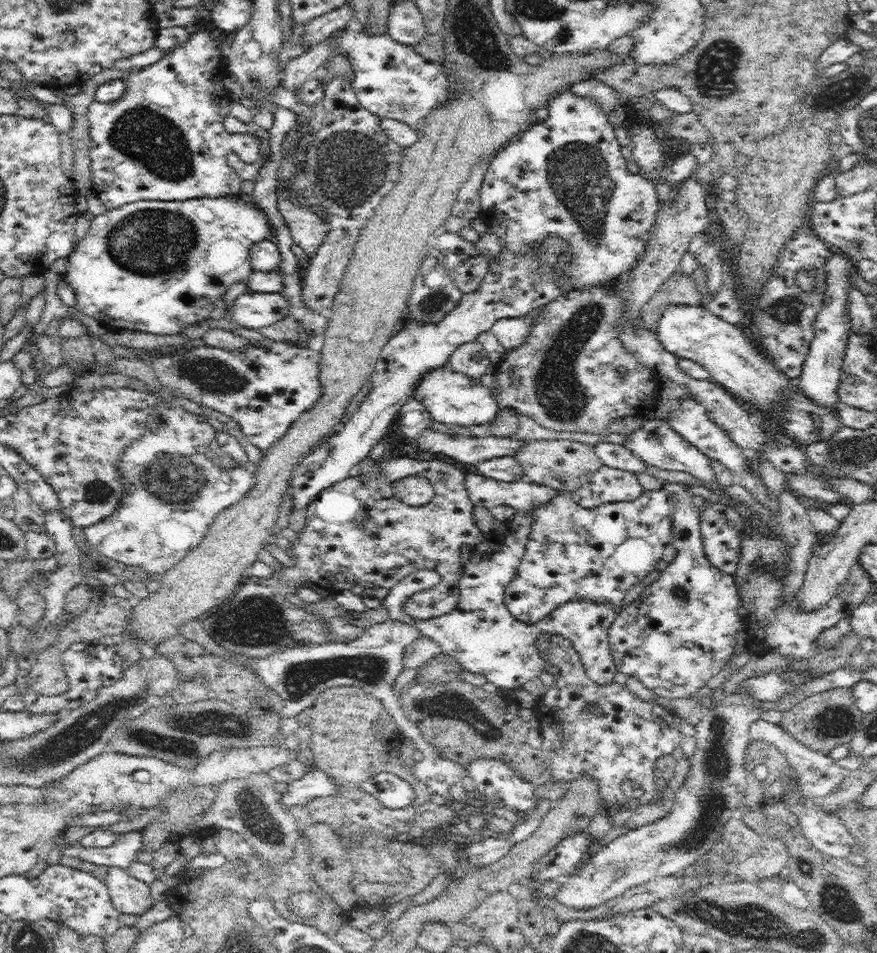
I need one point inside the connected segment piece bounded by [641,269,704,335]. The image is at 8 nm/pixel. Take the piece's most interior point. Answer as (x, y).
(680, 289)

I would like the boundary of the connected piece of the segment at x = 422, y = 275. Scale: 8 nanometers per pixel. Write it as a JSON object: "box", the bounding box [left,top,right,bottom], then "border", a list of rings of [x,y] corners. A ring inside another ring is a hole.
{"box":[407,253,463,324],"border":[[[429,253],[415,276],[407,301],[408,319],[438,324],[460,303],[463,292],[453,283],[449,272]]]}

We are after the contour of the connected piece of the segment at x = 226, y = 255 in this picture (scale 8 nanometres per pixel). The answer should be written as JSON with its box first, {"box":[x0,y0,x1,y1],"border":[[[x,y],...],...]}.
{"box":[64,197,273,336],"border":[[[230,197],[194,198],[191,200],[167,202],[138,200],[137,202],[126,204],[121,208],[114,208],[113,210],[107,210],[102,214],[95,215],[88,235],[67,256],[67,271],[64,275],[64,280],[68,282],[76,294],[76,302],[78,303],[76,308],[82,313],[94,317],[108,328],[180,336],[182,328],[189,324],[196,324],[200,320],[208,319],[210,313],[214,310],[214,302],[222,298],[232,284],[242,280],[246,284],[246,288],[248,288],[249,278],[253,270],[250,259],[250,247],[255,243],[269,240],[273,232],[266,213],[257,208],[257,206],[251,206],[248,202],[233,200]]]}

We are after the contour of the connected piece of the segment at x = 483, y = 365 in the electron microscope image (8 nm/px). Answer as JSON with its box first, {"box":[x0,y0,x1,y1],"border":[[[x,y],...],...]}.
{"box":[447,339,490,379],"border":[[[478,339],[461,344],[452,352],[447,362],[450,370],[464,373],[475,379],[480,379],[486,374],[490,363],[489,354]]]}

